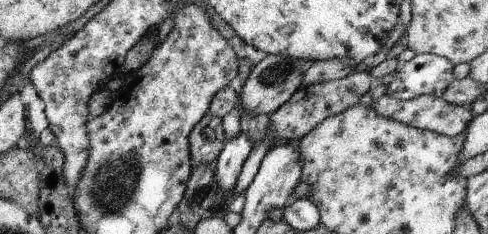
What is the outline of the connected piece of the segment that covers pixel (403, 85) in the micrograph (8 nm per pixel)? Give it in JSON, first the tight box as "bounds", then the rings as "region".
{"bounds":[386,55,455,101],"region":[[[415,55],[408,62],[401,63],[387,84],[386,94],[402,101],[421,95],[441,97],[455,80],[454,68],[454,63],[439,55]]]}

